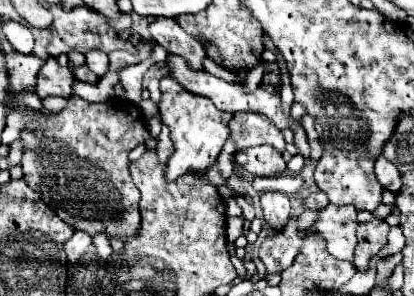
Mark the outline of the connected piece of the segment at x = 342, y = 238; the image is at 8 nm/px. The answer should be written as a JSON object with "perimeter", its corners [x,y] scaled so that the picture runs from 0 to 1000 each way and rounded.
{"perimeter":[[[792,693],[768,720],[758,747],[763,780],[792,821],[797,861],[836,882],[850,882],[850,855],[860,834],[860,760],[860,706],[850,706],[850,693]]]}

